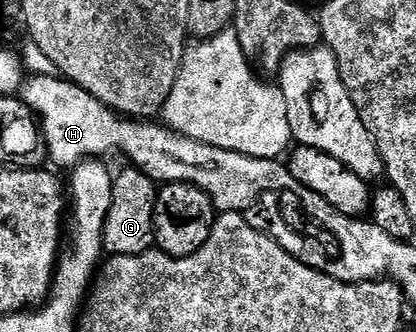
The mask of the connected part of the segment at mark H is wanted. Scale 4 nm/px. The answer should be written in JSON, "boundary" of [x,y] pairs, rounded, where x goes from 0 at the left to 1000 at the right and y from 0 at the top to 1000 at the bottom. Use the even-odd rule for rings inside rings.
{"boundary":[[[70,226],[60,238],[46,280],[46,298],[60,319],[84,337],[87,358],[96,364],[101,434],[115,446],[115,470],[137,494],[137,509],[171,512],[185,494],[224,476],[260,476],[267,458],[291,458],[310,497],[325,500],[337,515],[373,545],[377,554],[423,551],[462,554],[486,569],[514,608],[522,642],[575,639],[589,642],[603,611],[615,608],[630,584],[647,575],[680,575],[700,566],[714,536],[692,509],[690,491],[659,479],[601,476],[599,467],[572,464],[567,455],[534,452],[531,443],[505,440],[500,431],[476,428],[471,419],[430,407],[401,377],[377,367],[358,367],[346,355],[310,355],[257,325],[236,295],[226,295],[207,271],[197,271],[185,253],[171,253],[142,226],[89,229]]]}

